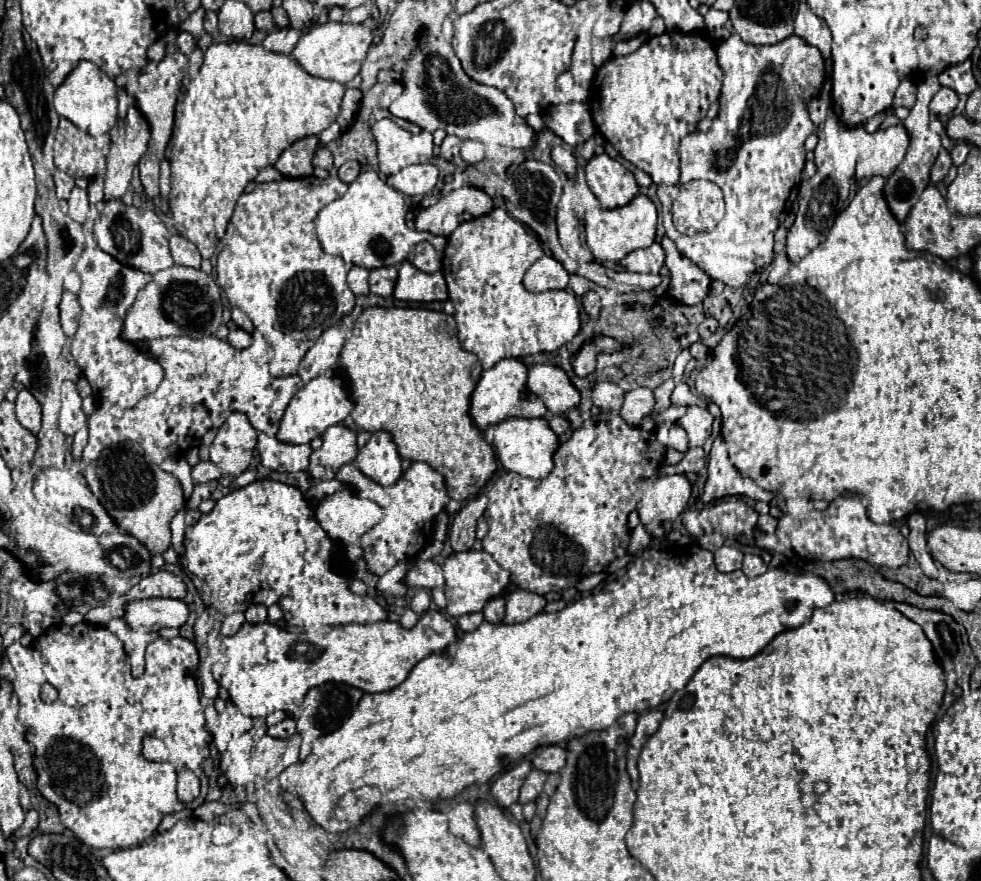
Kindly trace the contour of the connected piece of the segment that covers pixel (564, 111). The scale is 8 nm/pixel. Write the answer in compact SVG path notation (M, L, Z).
M563 102L545 112L545 126L569 146L581 146L595 134L591 112L583 102Z

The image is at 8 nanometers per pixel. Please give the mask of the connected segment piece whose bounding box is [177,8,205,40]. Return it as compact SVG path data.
M199 8L199 10L191 12L191 14L177 26L177 30L179 30L179 32L189 32L193 38L199 40L199 36L205 34L205 30L203 30L203 10Z

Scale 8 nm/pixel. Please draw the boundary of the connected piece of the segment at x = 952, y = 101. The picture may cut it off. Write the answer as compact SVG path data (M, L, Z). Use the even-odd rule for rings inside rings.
M941 88L933 96L933 100L929 104L929 112L931 114L937 114L937 116L945 116L945 114L953 112L955 106L957 106L957 94L951 92L951 90L947 90L947 88Z

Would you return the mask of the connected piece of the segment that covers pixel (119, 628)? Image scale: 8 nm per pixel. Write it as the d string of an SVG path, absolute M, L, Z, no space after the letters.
M115 618L115 620L107 622L105 628L107 628L109 632L113 632L119 640L123 640L123 644L125 644L125 652L127 652L127 654L133 652L133 642L131 642L131 638L129 638L129 628L123 624L121 618Z

